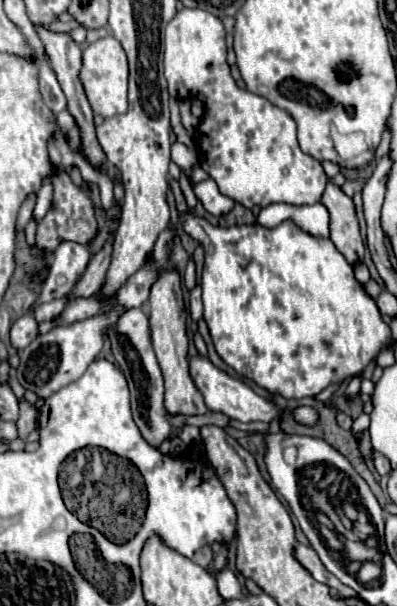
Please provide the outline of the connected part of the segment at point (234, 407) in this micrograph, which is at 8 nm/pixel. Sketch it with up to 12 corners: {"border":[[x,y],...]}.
{"border":[[204,356],[190,374],[212,412],[272,422],[280,410]]}

